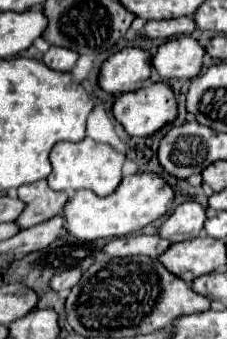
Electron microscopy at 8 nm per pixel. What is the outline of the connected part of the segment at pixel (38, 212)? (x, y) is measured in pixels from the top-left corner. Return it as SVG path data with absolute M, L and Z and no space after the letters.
M45 179L19 187L17 197L25 201L25 211L17 217L19 229L33 227L37 223L43 223L63 211L63 205L67 203L69 195L65 191L53 191Z

